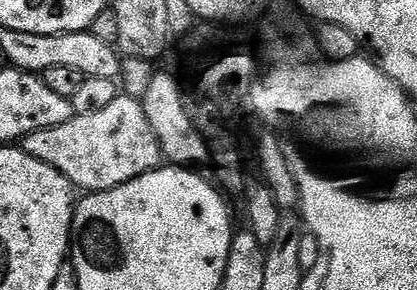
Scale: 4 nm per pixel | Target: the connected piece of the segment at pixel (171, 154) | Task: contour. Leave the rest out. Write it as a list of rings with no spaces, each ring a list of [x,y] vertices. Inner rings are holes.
[[[161,68],[154,69],[151,84],[139,101],[147,115],[147,124],[151,124],[151,132],[155,132],[155,140],[159,140],[161,157],[166,163],[186,168],[201,168],[201,165],[209,162],[209,149],[202,127],[193,123],[175,75],[168,74]]]

